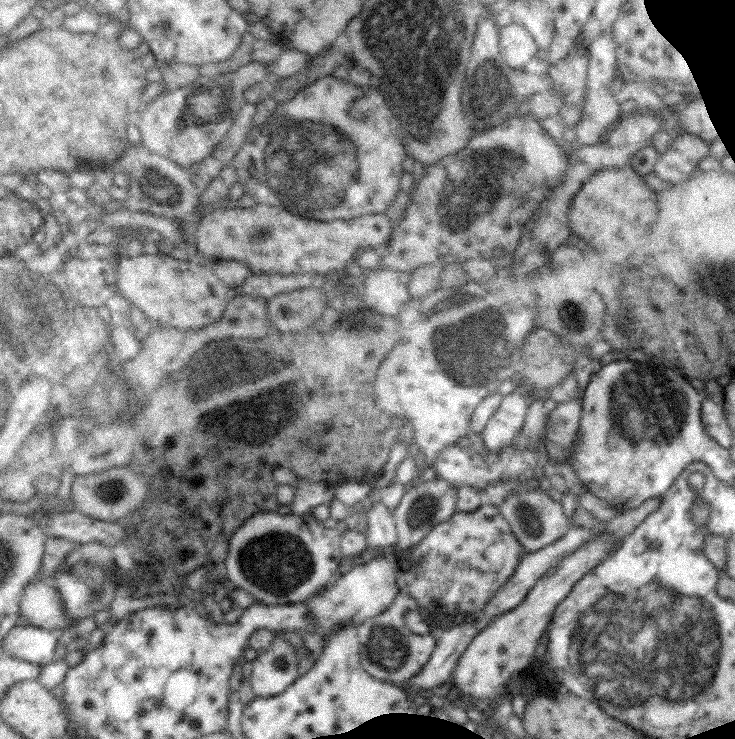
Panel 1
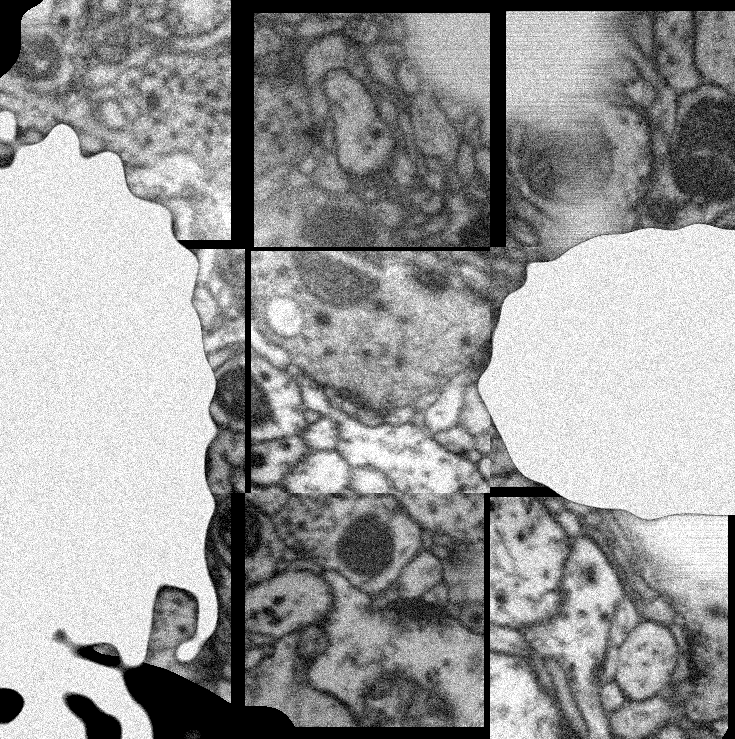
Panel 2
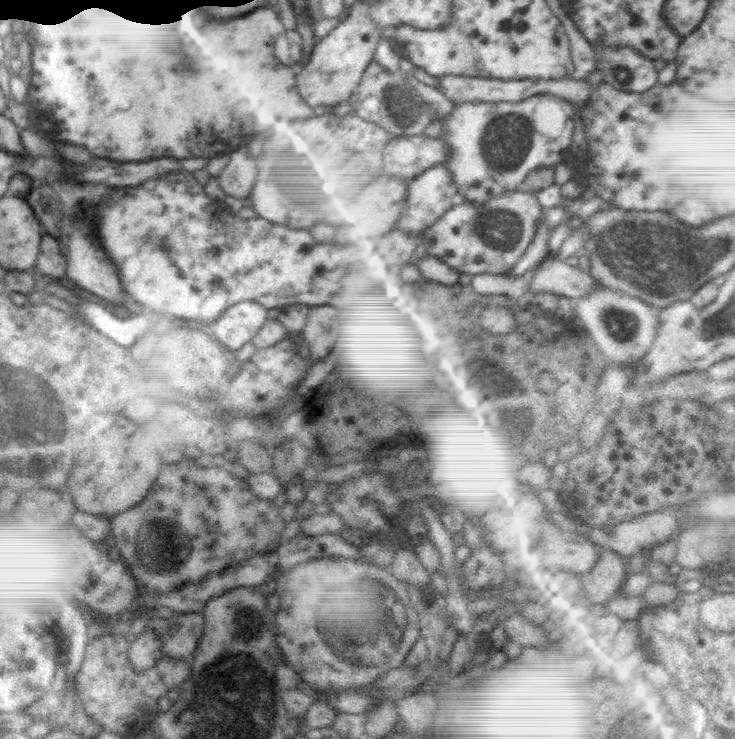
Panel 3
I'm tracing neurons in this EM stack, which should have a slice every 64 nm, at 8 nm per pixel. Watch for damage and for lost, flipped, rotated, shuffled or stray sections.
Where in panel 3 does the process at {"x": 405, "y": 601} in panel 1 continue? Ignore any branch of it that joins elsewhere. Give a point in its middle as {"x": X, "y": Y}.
{"x": 386, "y": 98}

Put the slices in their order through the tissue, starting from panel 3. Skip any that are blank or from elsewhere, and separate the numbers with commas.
3, 2, 1

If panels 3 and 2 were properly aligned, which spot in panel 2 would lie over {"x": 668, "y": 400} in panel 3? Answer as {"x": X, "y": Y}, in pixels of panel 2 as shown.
{"x": 158, "y": 151}

